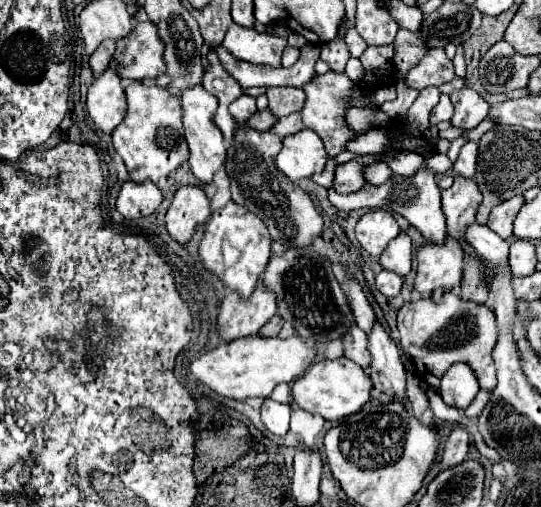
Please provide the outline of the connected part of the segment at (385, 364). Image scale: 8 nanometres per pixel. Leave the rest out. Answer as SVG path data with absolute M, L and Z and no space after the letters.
M377 322L369 334L369 352L373 354L371 362L371 380L377 390L387 396L397 396L403 402L407 400L407 376L405 366L399 358L397 344L389 338L383 326Z

